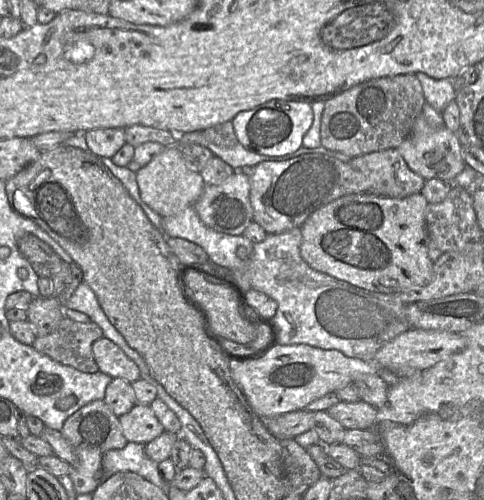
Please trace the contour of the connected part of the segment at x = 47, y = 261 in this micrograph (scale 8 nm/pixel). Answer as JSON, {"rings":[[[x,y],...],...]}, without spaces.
{"rings":[[[33,234],[22,236],[18,248],[39,278],[52,278],[62,265],[61,258],[53,249]]]}

